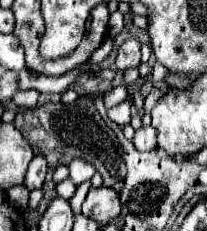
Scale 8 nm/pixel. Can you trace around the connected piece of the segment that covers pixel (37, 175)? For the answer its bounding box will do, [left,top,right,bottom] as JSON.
[25,157,47,191]

